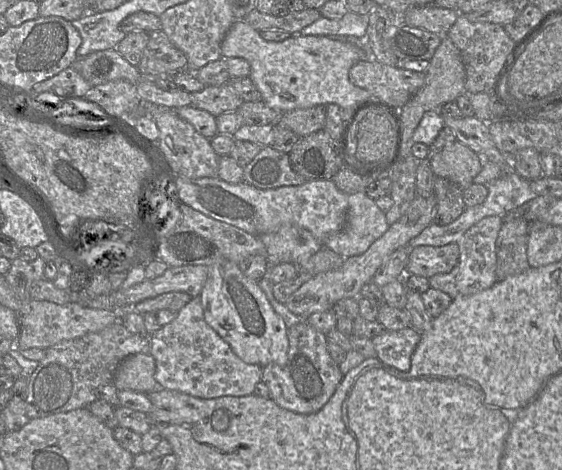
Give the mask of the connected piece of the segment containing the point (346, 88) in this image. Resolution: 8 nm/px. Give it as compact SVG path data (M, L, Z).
M235 20L221 43L221 57L247 60L251 68L249 78L260 91L262 101L276 110L287 112L332 103L353 112L373 102L387 105L350 82L351 67L368 58L368 54L363 45L344 40L341 36L291 36L283 41L266 41L260 31L247 22Z

